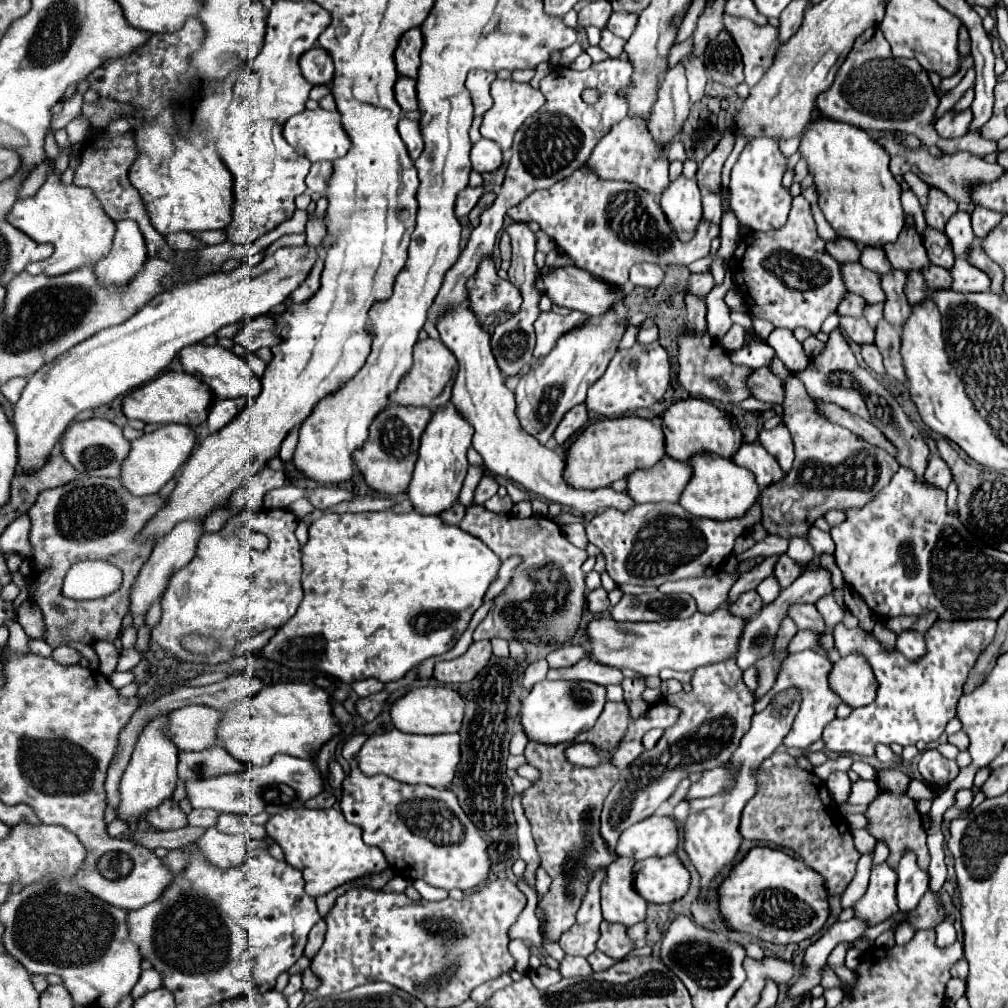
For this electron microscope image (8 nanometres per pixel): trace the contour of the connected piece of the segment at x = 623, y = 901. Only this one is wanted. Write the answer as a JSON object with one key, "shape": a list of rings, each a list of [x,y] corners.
{"shape":[[[619,856],[609,868],[601,884],[601,910],[609,922],[621,922],[633,926],[645,920],[647,902],[637,894],[633,886],[635,860]]]}

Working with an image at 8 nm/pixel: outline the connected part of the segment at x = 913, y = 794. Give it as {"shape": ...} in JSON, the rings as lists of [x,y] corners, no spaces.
{"shape":[[[911,780],[909,786],[907,786],[907,790],[905,790],[905,794],[909,798],[913,798],[913,800],[917,800],[917,798],[929,798],[929,800],[933,800],[935,798],[935,788],[929,786],[929,784],[925,784],[923,780]]]}

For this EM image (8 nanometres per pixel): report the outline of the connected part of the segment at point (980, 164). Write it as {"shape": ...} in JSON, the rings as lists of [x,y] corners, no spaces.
{"shape":[[[891,136],[889,138],[881,138],[879,142],[891,154],[891,172],[895,176],[901,176],[901,174],[911,170],[911,172],[919,174],[929,186],[943,190],[951,200],[955,200],[959,204],[975,206],[977,202],[973,200],[973,188],[979,186],[979,184],[989,184],[991,180],[997,180],[999,176],[1005,174],[1005,168],[1001,168],[999,164],[989,164],[989,162],[985,162],[981,158],[975,158],[975,156],[969,156],[965,152],[959,152],[959,154],[953,154],[953,156],[933,158],[923,146],[915,148],[915,150],[907,150],[907,148],[899,146],[899,142],[895,138],[891,138]]]}

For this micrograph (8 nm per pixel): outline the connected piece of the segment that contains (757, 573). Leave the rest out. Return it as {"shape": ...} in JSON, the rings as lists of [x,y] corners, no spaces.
{"shape":[[[769,556],[769,558],[765,558],[759,566],[755,566],[753,570],[743,572],[743,574],[739,576],[739,580],[733,584],[733,588],[729,590],[729,598],[727,598],[725,604],[733,604],[743,592],[747,592],[747,590],[755,590],[767,576],[773,574],[773,566],[775,566],[775,562],[777,562],[777,556]]]}

